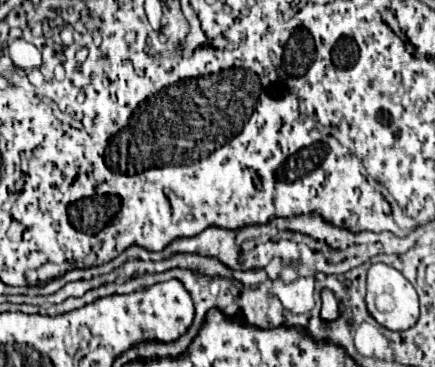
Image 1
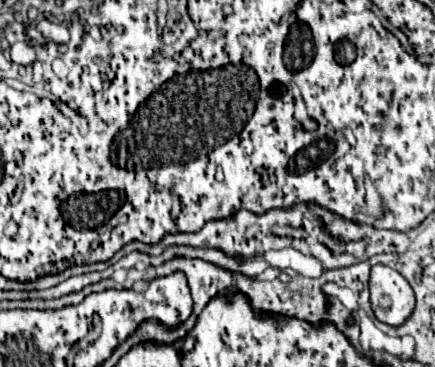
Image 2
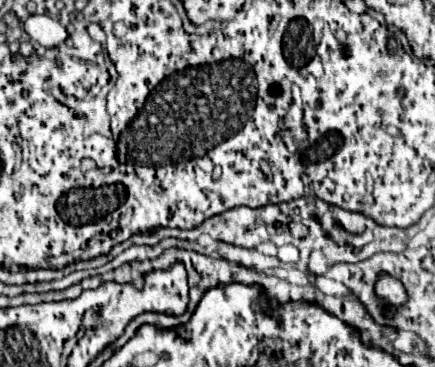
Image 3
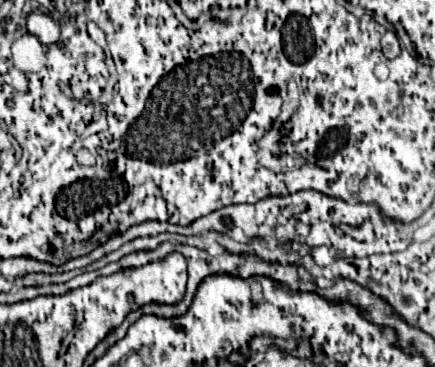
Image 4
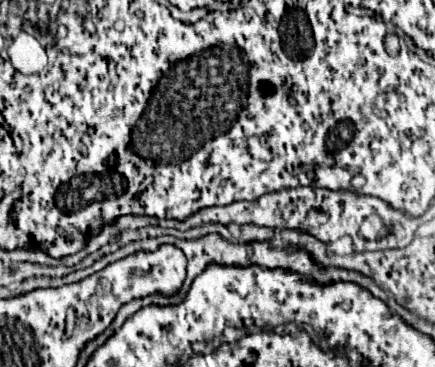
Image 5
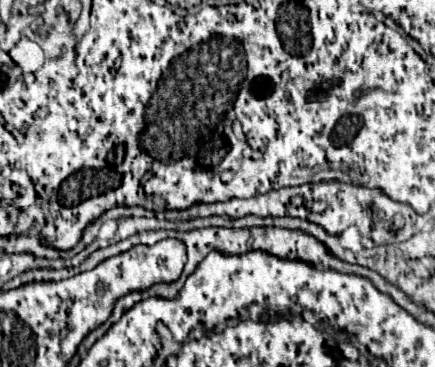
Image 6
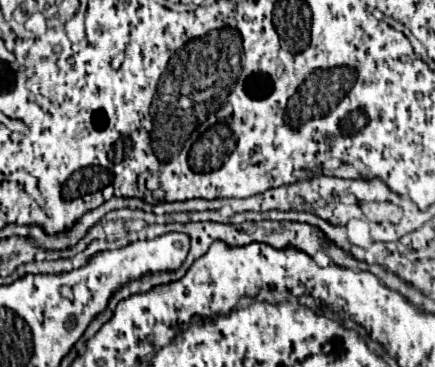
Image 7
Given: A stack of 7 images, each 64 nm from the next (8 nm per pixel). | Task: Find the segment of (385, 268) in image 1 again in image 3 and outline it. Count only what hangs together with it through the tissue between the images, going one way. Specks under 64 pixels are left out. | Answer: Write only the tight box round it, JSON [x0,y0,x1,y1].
[376,276,406,306]

